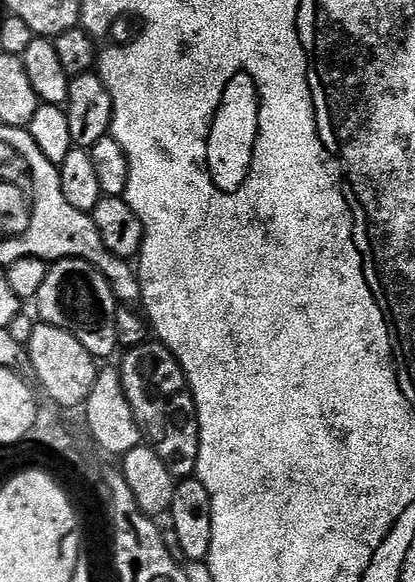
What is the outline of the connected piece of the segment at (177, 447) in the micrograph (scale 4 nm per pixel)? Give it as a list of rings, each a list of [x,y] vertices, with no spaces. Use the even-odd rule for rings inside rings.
[[[147,341],[139,347],[131,347],[120,362],[122,385],[132,405],[136,425],[142,430],[145,446],[150,447],[168,465],[175,481],[191,478],[198,470],[200,453],[200,433],[198,414],[190,387],[186,384],[186,374],[176,361],[176,357],[166,346],[157,341]]]

